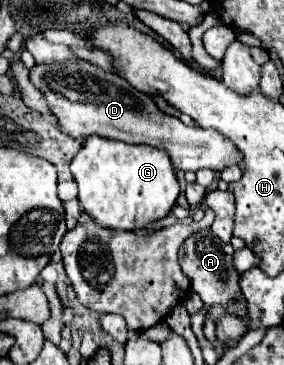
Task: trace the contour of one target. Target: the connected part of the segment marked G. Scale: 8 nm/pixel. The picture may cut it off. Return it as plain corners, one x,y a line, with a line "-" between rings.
90,137
72,159
70,171
78,183
80,209
104,229
144,229
164,219
180,193
168,155
160,149
148,149
148,145
138,147
122,141
104,141
104,137

